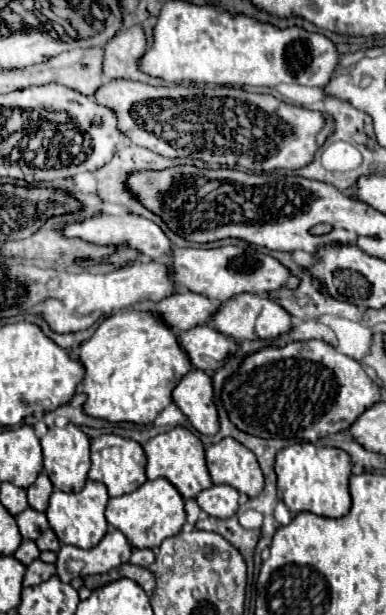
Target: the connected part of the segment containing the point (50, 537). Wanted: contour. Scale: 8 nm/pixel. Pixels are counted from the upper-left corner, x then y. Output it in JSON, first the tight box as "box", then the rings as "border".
{"box":[36,529,60,551],"border":[[[48,529],[48,531],[44,531],[38,539],[36,539],[36,545],[38,545],[38,549],[40,551],[58,551],[60,549],[60,541],[58,541],[58,537],[52,533],[52,529]]]}

